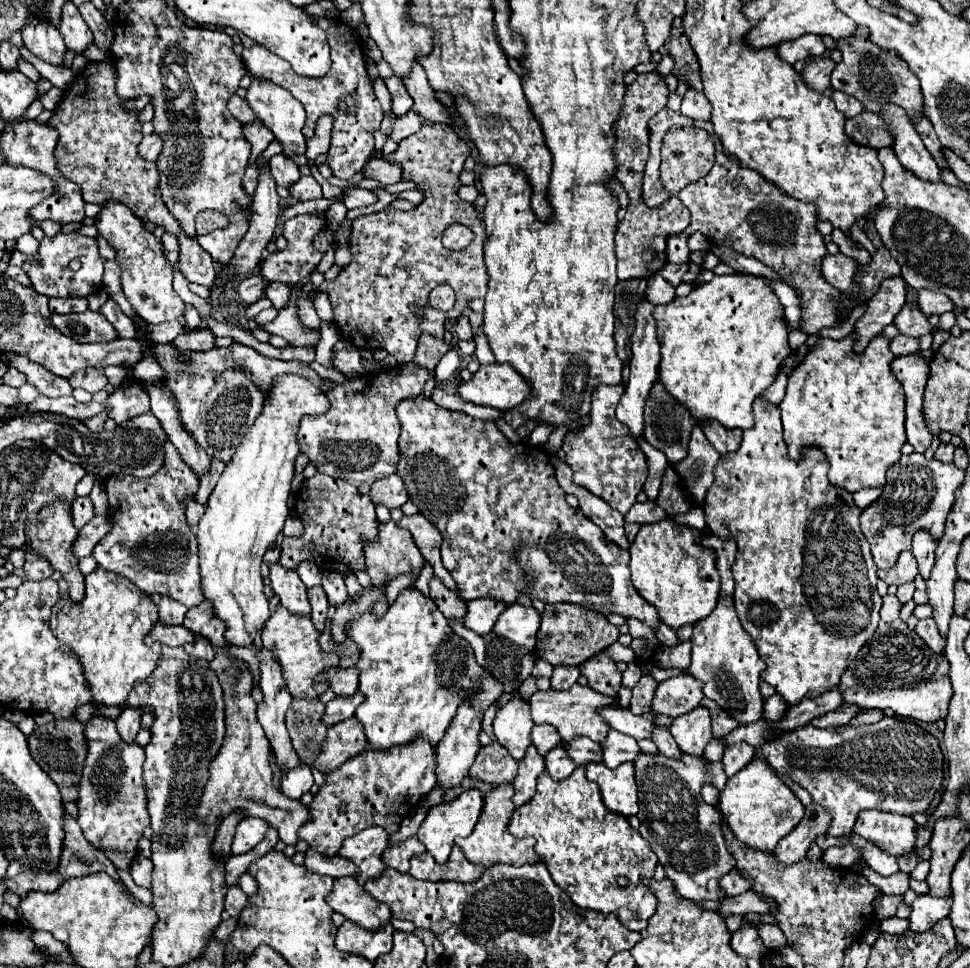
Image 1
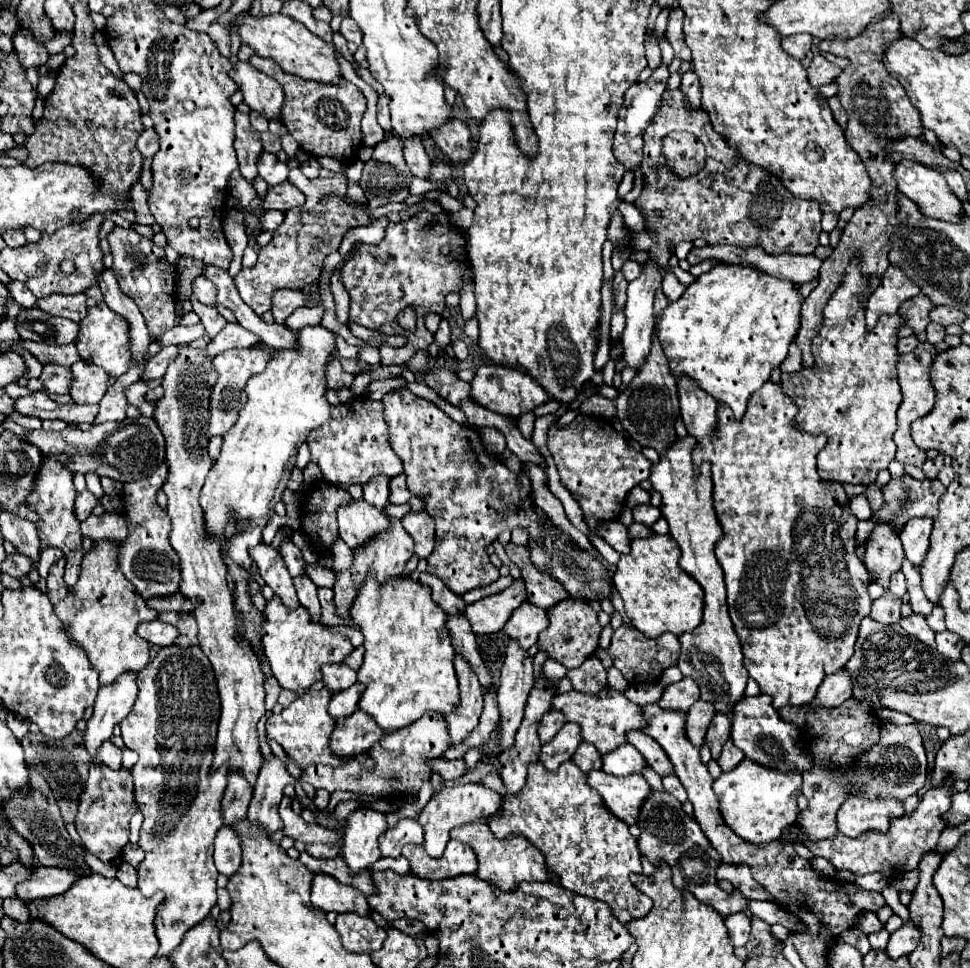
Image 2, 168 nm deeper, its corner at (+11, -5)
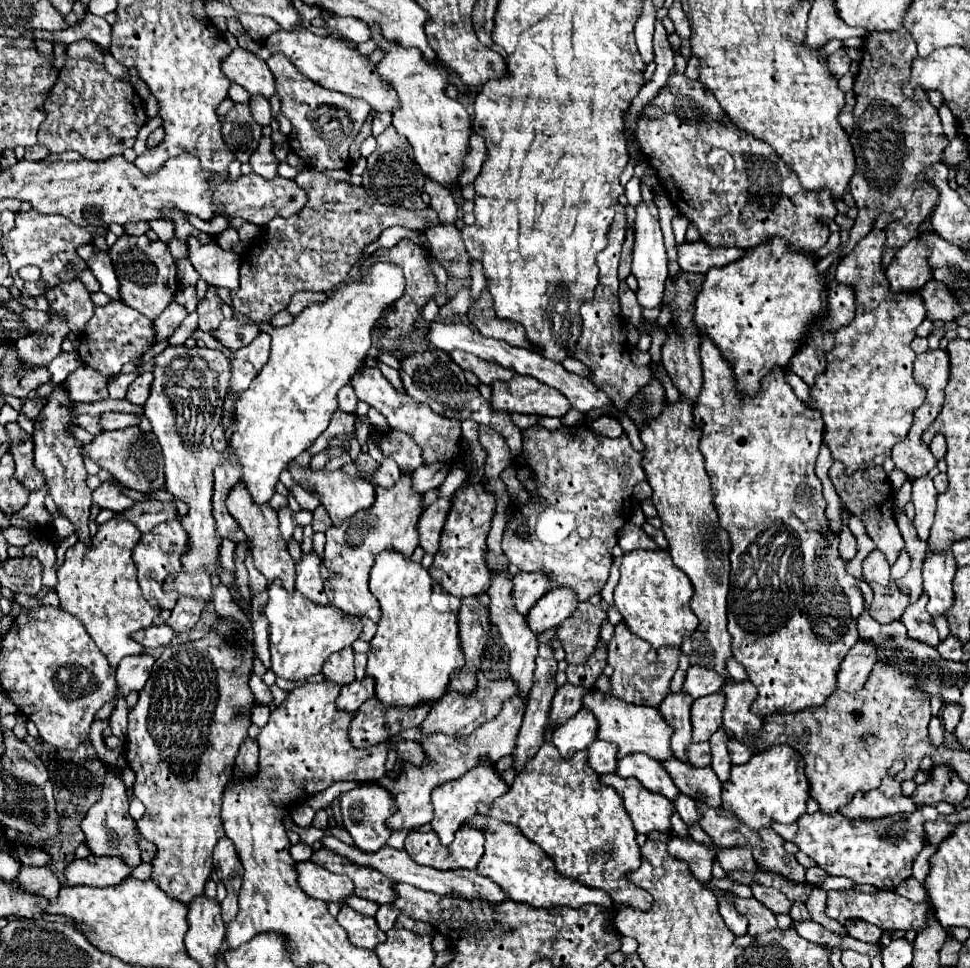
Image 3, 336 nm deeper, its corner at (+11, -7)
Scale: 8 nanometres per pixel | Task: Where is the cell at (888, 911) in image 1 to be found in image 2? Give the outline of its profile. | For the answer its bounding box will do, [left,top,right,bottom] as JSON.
[857,911,883,935]

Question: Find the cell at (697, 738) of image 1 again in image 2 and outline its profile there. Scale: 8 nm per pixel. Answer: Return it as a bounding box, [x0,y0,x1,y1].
[687,699,717,747]

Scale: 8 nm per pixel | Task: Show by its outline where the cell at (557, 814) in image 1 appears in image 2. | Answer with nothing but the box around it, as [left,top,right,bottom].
[489,761,653,923]

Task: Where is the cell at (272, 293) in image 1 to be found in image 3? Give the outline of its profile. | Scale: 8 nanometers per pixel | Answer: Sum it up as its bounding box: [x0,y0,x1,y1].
[287,291,327,317]

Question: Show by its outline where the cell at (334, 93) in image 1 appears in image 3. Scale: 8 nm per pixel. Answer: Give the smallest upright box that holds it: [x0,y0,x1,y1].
[267,55,371,171]

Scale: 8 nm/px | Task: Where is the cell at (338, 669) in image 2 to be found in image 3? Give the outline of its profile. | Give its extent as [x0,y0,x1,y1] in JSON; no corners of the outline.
[323,649,355,685]

